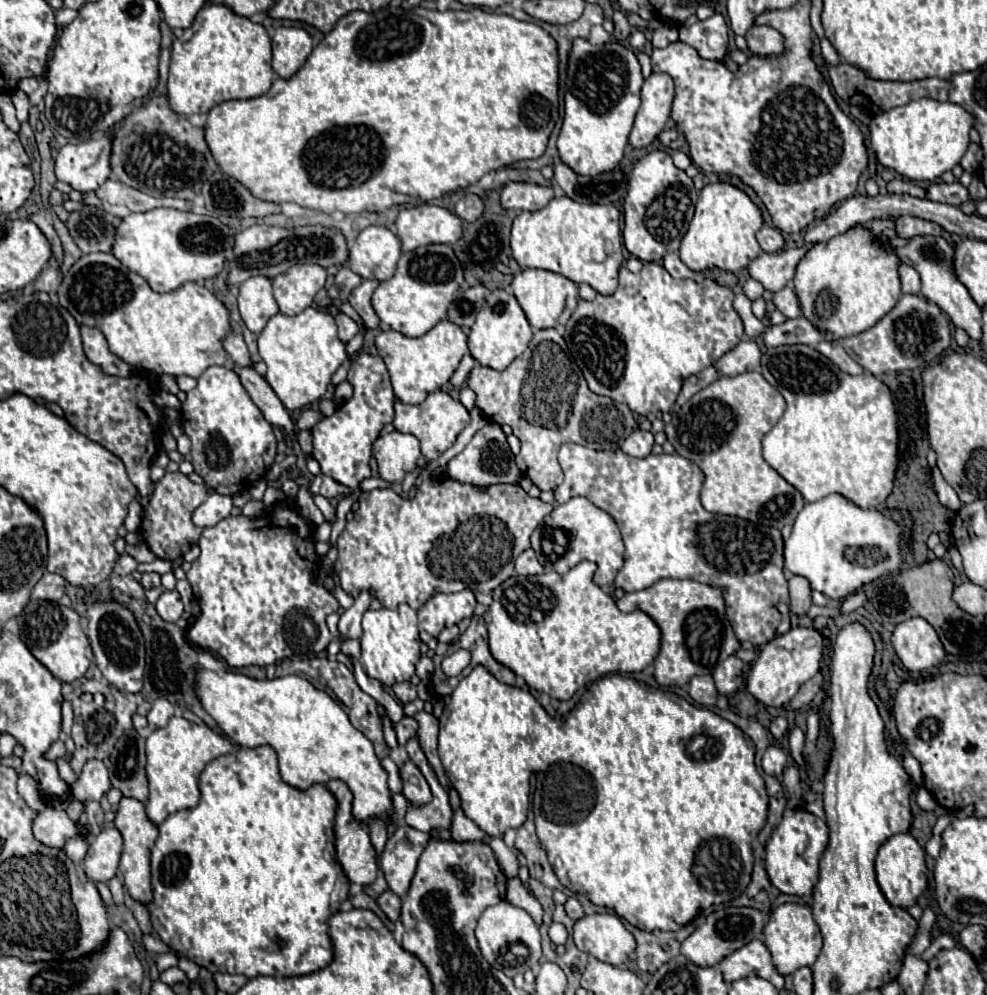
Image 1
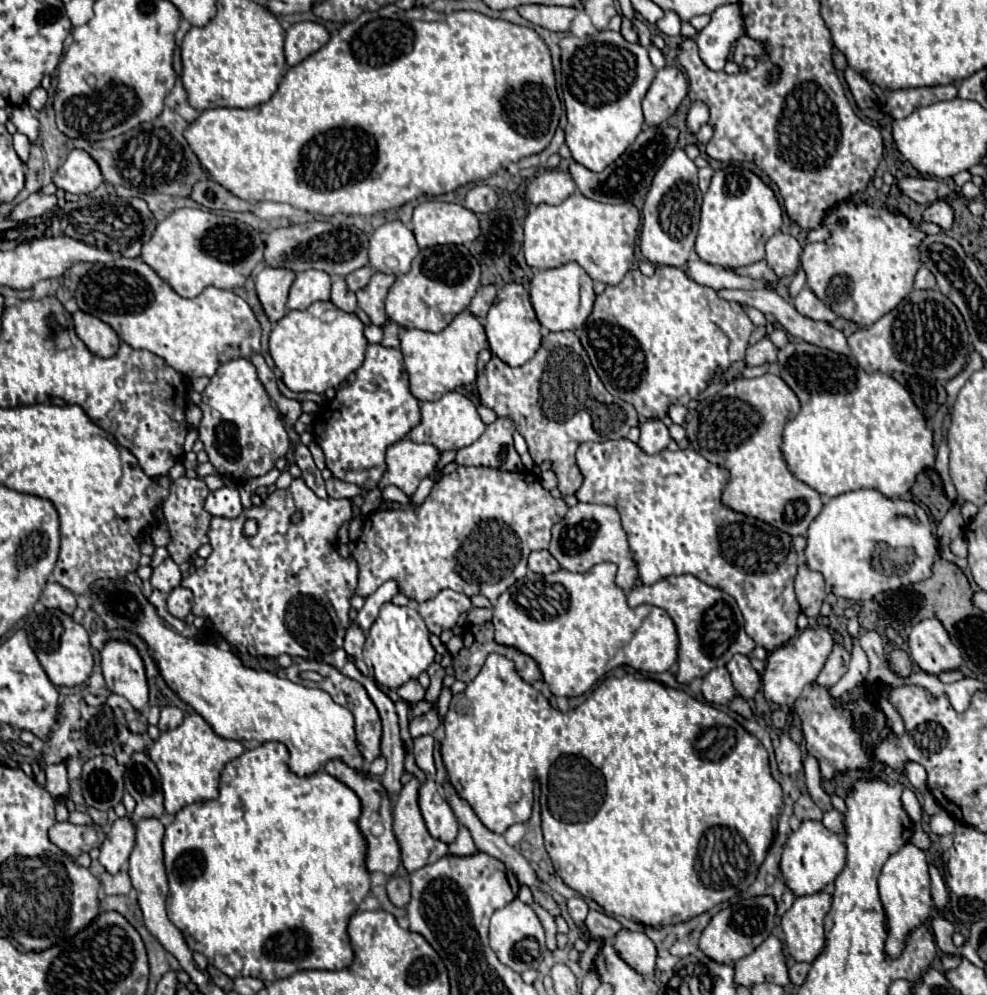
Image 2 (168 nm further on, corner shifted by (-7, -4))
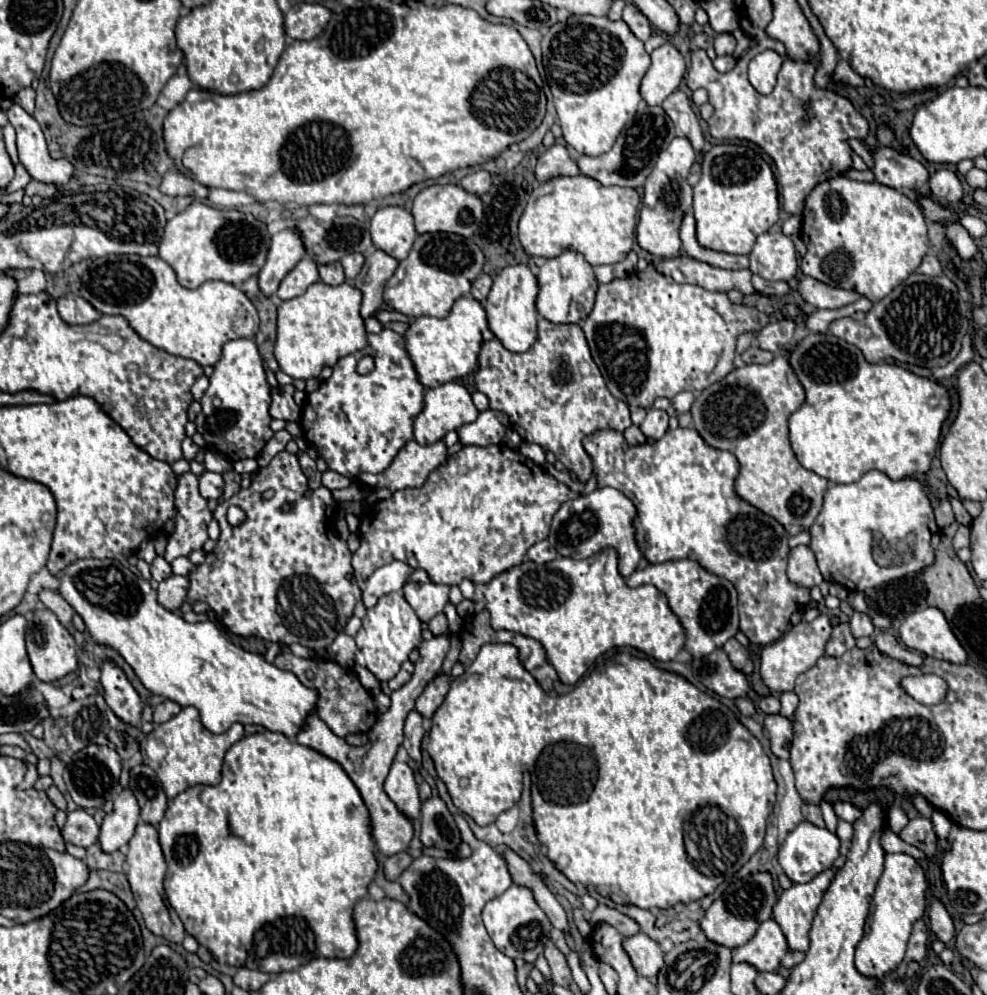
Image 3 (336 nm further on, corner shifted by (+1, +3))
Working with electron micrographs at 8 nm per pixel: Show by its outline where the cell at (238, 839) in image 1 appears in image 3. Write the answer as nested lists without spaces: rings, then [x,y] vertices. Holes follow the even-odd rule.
[[[257,732],[243,736],[239,742],[235,742],[223,762],[223,780],[217,786],[195,786],[183,790],[173,804],[169,804],[165,818],[159,824],[159,842],[167,860],[167,876],[165,876],[165,892],[169,904],[175,908],[179,918],[185,924],[185,930],[197,938],[199,944],[203,944],[217,962],[231,964],[231,966],[245,966],[251,970],[263,970],[269,974],[295,970],[315,958],[349,958],[355,954],[359,942],[353,922],[353,906],[357,900],[367,896],[367,886],[373,882],[377,872],[377,860],[375,860],[375,840],[371,834],[371,820],[369,810],[353,784],[353,780],[347,776],[347,772],[341,768],[339,762],[319,754],[317,750],[311,750],[307,746],[301,746],[297,742],[291,742],[281,732]],[[231,812],[237,812],[237,828],[231,820]]]

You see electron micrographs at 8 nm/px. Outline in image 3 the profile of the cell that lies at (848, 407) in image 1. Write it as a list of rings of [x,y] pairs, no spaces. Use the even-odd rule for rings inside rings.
[[[833,334],[805,336],[793,348],[789,362],[807,392],[805,404],[789,418],[789,438],[801,466],[837,484],[857,482],[869,470],[881,470],[889,478],[901,480],[917,474],[917,462],[919,474],[929,470],[931,458],[939,446],[941,426],[951,408],[949,390],[941,382],[917,376],[895,364],[871,364],[857,346],[851,346]]]

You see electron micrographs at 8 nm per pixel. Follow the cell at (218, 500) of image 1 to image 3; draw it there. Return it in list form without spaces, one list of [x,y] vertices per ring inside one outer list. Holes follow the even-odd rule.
[[[205,470],[199,476],[199,492],[207,500],[217,500],[223,494],[223,476],[217,472]]]

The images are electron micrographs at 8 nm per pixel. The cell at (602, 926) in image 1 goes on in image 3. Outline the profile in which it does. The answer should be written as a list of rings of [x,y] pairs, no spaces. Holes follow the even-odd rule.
[[[637,934],[631,938],[625,938],[623,942],[633,968],[643,974],[645,978],[657,976],[657,972],[663,968],[663,952],[655,940],[651,940],[647,934]]]

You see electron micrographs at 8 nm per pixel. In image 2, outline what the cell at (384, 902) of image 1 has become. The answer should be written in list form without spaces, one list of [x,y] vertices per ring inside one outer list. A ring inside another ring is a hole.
[[[391,877],[391,879],[387,881],[385,889],[387,889],[387,895],[389,895],[389,899],[391,899],[391,903],[393,903],[395,907],[405,907],[405,905],[407,905],[407,901],[409,901],[409,891],[411,891],[409,881],[399,879],[399,877]]]

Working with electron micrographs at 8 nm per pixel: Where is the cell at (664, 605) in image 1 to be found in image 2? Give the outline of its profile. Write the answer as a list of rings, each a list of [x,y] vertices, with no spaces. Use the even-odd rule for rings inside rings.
[[[671,575],[657,581],[651,587],[639,585],[627,595],[629,607],[639,605],[655,605],[669,613],[677,627],[679,635],[679,657],[677,657],[677,681],[681,685],[689,685],[695,677],[705,677],[711,669],[727,665],[733,655],[751,655],[755,643],[743,629],[741,611],[731,595],[721,589],[709,587],[693,575]]]

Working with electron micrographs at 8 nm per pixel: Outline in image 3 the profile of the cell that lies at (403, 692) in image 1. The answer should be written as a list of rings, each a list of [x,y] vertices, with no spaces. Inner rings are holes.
[[[407,660],[407,662],[403,662],[399,674],[397,674],[393,680],[389,680],[389,688],[391,688],[391,690],[399,690],[403,684],[409,682],[411,674],[413,674],[413,664]]]

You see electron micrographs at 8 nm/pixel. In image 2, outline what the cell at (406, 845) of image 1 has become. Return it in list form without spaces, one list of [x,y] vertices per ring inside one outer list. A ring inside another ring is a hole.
[[[411,777],[411,781],[407,785],[403,785],[403,791],[399,793],[399,797],[395,801],[395,811],[393,811],[393,833],[395,833],[399,849],[401,849],[401,865],[405,867],[407,873],[413,873],[413,871],[421,869],[423,865],[435,863],[437,859],[441,859],[443,855],[449,853],[447,843],[431,837],[431,833],[427,831],[419,805],[417,805],[417,789],[419,789],[419,779]]]

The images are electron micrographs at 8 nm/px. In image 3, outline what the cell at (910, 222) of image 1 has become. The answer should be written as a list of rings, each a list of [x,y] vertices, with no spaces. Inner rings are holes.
[[[941,168],[937,170],[931,178],[929,178],[929,188],[931,188],[931,194],[939,200],[945,200],[945,202],[951,202],[951,204],[957,204],[963,196],[963,184],[959,180],[959,176],[947,168]]]

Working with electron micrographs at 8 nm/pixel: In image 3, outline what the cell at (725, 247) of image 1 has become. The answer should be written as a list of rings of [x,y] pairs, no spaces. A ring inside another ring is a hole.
[[[711,146],[701,162],[701,180],[693,186],[693,212],[701,246],[729,254],[749,254],[757,236],[779,220],[777,182],[769,162],[751,146]]]

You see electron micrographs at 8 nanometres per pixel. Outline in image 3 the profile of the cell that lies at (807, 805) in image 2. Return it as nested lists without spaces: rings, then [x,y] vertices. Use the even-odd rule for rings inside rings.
[[[803,804],[803,816],[805,816],[811,824],[815,824],[815,826],[819,826],[819,828],[825,826],[823,816],[821,816],[821,810],[819,810],[819,806],[815,806],[815,804]]]

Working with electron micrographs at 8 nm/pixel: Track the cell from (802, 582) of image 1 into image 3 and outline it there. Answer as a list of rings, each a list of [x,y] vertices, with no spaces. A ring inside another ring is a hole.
[[[809,546],[791,548],[787,576],[789,576],[789,580],[793,580],[797,584],[803,584],[807,588],[819,586],[823,582],[823,576],[821,576],[821,572],[817,568],[815,554],[813,554],[813,550]]]

